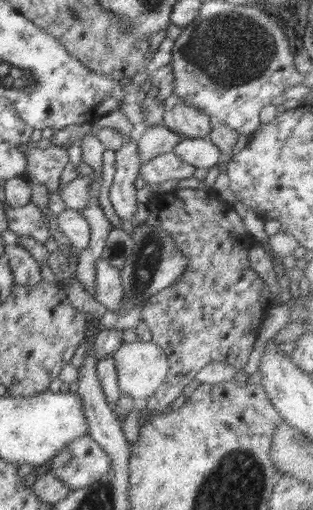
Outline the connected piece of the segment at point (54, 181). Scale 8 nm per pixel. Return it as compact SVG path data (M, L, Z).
M38 142L26 143L27 171L31 182L42 183L49 193L60 187L60 175L69 162L67 149L52 144L48 149L40 149Z

